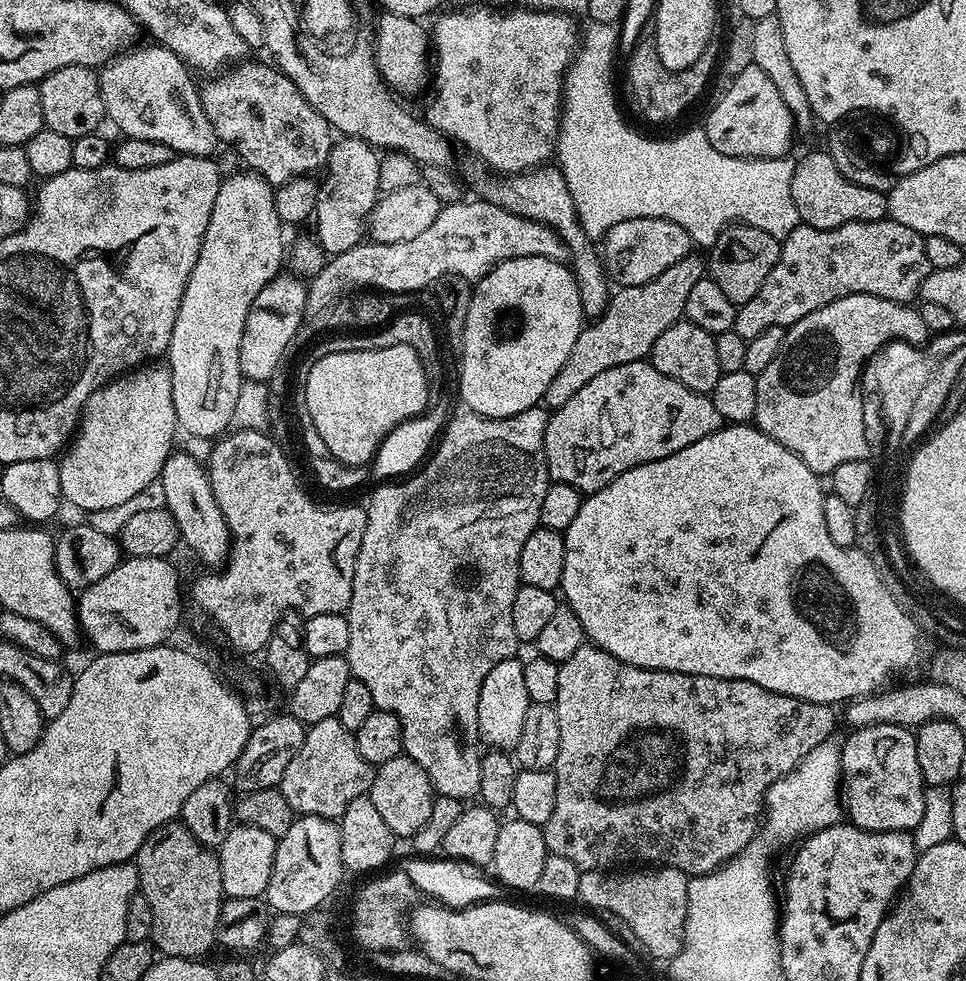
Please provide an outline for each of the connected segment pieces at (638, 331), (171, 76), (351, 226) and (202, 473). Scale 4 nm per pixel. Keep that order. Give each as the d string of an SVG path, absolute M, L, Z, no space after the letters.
M690 254L674 266L662 270L658 278L646 282L642 286L621 287L620 292L613 291L604 313L591 322L585 323L578 334L578 342L574 342L574 350L570 350L570 358L566 358L566 366L554 374L554 382L546 386L543 407L555 410L566 406L590 378L603 374L614 366L622 366L626 362L634 362L651 357L654 342L664 331L670 330L682 319L686 310L686 297L690 289L705 279L706 260L703 255Z
M133 46L113 56L99 69L105 117L113 120L125 137L162 142L176 154L211 157L218 148L216 131L210 126L210 118L206 118L206 110L202 110L198 84L192 81L188 65L169 48L140 47Z
M344 136L333 143L323 173L324 181L321 179L318 184L314 213L314 236L325 253L350 250L365 239L366 221L376 201L382 196L379 184L380 161L377 149L365 140Z
M176 450L166 458L158 483L162 486L164 507L180 528L183 543L188 543L189 550L202 563L208 564L204 566L212 570L219 569L228 559L230 537L226 520L222 510L218 510L214 490L208 481L207 467L186 450Z

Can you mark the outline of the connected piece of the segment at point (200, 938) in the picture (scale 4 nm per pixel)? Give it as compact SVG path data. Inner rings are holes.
M182 822L164 824L142 842L134 857L136 873L140 879L139 895L150 902L150 911L154 914L151 943L160 956L173 956L198 960L207 957L207 952L217 947L216 931L220 911L226 899L222 886L222 870L220 869L219 855L213 849L200 844L194 834Z

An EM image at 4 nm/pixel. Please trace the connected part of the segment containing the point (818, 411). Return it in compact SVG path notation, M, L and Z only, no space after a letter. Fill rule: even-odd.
M870 294L843 296L806 314L806 318L785 331L778 358L772 359L770 366L766 366L766 370L756 377L758 406L754 417L755 427L802 458L802 462L806 462L806 466L817 474L830 474L842 466L842 462L869 459L874 451L867 444L863 430L865 397L860 396L860 375L865 375L866 365L891 340L907 340L923 346L929 339L928 328L915 307Z

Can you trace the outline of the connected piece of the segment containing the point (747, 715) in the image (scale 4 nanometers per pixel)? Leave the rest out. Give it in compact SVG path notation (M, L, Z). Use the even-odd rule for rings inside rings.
M591 642L584 643L578 650L574 650L574 654L570 654L570 658L566 658L560 663L560 669L558 670L558 698L556 699L554 707L558 714L558 758L554 765L554 771L556 773L556 798L554 814L550 814L550 818L542 826L544 830L544 841L551 855L561 856L570 862L574 862L574 866L578 866L581 872L612 870L617 866L663 866L665 868L682 870L690 878L709 876L714 869L724 867L729 860L733 860L734 857L744 851L753 840L757 839L758 824L757 821L755 824L752 819L754 819L756 815L757 819L757 817L765 811L766 793L769 786L774 782L778 782L786 774L790 774L798 766L798 762L802 762L802 758L806 758L806 754L810 754L810 750L814 750L814 746L818 746L822 742L830 739L833 735L832 731L836 728L836 720L838 724L837 709L831 704L806 702L802 698L790 698L786 694L774 694L774 690L766 690L754 682L746 682L745 680L710 678L702 674L678 674L677 672L667 672L666 670L650 670L649 668L630 666L626 662L614 658L606 650L596 647L596 645Z

